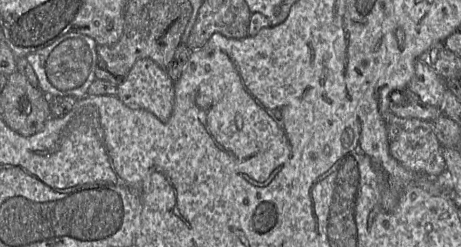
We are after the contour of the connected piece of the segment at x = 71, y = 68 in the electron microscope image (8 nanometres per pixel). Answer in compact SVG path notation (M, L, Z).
M78 32L67 33L48 46L28 54L26 58L37 75L39 89L48 97L72 96L79 100L87 95L96 79L95 71L99 61L97 43Z

